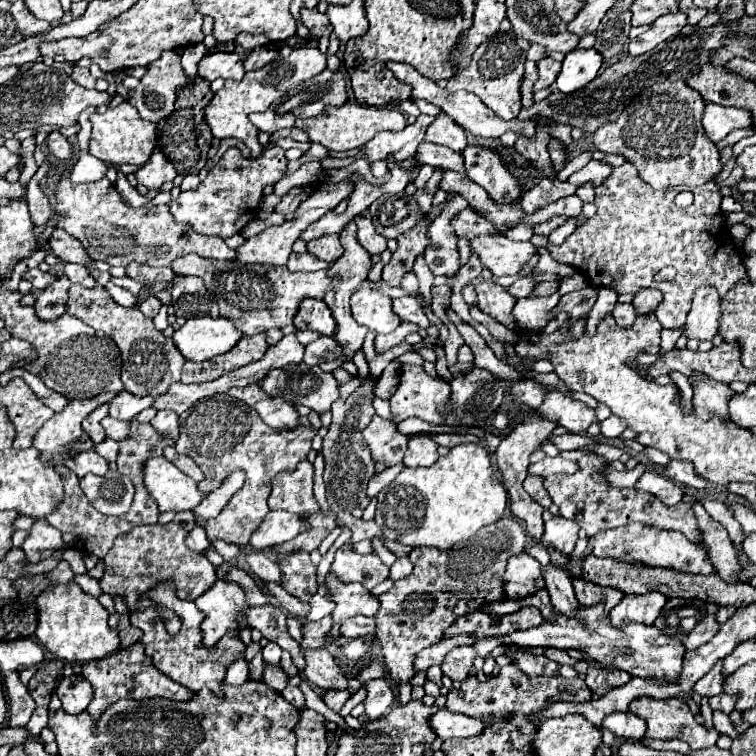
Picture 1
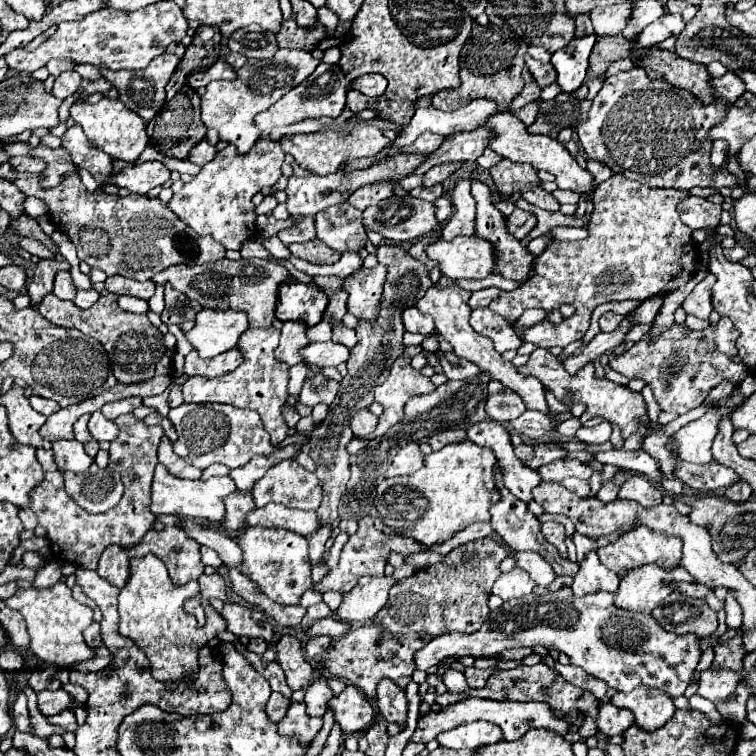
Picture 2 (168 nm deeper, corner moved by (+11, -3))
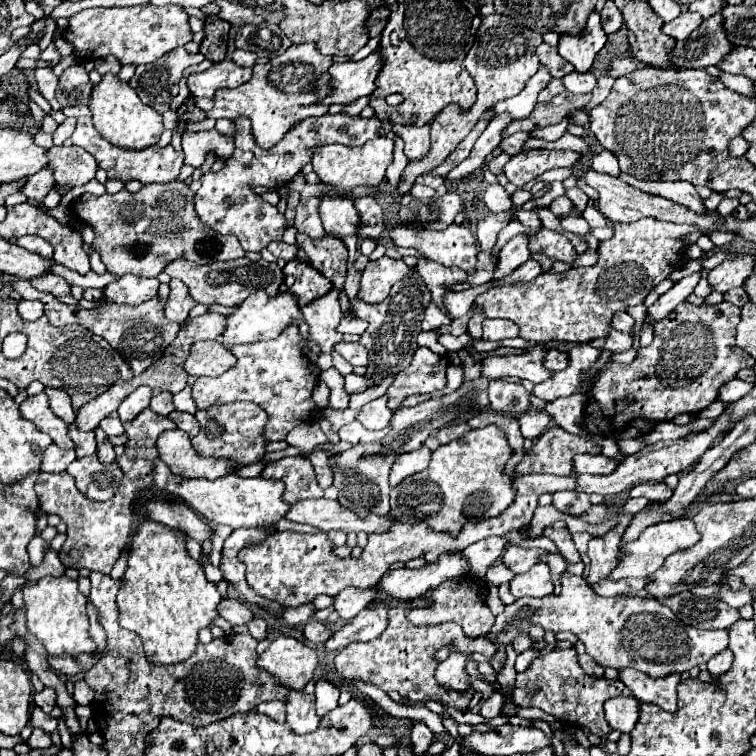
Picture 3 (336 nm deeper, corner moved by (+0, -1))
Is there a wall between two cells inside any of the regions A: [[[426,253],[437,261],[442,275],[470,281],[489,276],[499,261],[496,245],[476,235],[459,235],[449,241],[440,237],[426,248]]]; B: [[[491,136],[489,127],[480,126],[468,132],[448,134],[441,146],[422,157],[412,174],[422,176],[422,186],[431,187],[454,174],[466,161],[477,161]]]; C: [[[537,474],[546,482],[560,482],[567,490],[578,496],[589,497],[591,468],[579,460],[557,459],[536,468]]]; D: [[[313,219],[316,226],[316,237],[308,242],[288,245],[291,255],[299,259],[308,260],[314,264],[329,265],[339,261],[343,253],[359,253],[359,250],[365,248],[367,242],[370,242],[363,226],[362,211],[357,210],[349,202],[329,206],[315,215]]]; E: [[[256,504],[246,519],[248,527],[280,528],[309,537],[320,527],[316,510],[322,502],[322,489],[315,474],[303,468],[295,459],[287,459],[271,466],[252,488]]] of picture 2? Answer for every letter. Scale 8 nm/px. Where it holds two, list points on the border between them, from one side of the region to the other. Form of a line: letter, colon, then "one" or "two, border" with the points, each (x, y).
A: one
B: two, border (462, 162), (446, 161), (433, 165), (423, 176)
C: two, border (559, 481), (571, 476), (588, 481)
D: two, border (316, 237), (328, 246), (340, 255)
E: two, border (256, 507), (261, 507), (269, 502), (276, 502), (305, 511), (315, 511)

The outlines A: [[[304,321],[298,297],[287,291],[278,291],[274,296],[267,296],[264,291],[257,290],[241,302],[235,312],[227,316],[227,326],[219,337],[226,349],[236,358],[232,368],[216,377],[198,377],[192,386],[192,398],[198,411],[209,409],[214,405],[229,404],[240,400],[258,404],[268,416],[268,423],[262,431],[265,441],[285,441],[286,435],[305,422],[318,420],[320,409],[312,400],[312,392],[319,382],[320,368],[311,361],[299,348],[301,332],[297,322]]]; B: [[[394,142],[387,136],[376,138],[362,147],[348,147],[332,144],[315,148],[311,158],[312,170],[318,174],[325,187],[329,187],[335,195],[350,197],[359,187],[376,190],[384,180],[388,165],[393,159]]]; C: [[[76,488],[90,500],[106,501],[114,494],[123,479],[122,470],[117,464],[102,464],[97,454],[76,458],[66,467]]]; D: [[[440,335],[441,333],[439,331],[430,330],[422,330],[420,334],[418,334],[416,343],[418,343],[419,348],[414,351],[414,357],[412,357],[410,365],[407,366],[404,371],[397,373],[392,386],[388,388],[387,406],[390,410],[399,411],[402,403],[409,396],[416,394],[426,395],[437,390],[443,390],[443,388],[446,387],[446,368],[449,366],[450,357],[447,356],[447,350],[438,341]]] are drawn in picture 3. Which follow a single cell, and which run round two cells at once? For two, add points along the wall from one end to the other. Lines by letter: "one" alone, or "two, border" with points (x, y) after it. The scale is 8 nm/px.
A: two, border (295, 326), (286, 327), (274, 338), (235, 343), (228, 348)
B: one
C: one
D: two, border (419, 347), (427, 347), (439, 355), (446, 355)

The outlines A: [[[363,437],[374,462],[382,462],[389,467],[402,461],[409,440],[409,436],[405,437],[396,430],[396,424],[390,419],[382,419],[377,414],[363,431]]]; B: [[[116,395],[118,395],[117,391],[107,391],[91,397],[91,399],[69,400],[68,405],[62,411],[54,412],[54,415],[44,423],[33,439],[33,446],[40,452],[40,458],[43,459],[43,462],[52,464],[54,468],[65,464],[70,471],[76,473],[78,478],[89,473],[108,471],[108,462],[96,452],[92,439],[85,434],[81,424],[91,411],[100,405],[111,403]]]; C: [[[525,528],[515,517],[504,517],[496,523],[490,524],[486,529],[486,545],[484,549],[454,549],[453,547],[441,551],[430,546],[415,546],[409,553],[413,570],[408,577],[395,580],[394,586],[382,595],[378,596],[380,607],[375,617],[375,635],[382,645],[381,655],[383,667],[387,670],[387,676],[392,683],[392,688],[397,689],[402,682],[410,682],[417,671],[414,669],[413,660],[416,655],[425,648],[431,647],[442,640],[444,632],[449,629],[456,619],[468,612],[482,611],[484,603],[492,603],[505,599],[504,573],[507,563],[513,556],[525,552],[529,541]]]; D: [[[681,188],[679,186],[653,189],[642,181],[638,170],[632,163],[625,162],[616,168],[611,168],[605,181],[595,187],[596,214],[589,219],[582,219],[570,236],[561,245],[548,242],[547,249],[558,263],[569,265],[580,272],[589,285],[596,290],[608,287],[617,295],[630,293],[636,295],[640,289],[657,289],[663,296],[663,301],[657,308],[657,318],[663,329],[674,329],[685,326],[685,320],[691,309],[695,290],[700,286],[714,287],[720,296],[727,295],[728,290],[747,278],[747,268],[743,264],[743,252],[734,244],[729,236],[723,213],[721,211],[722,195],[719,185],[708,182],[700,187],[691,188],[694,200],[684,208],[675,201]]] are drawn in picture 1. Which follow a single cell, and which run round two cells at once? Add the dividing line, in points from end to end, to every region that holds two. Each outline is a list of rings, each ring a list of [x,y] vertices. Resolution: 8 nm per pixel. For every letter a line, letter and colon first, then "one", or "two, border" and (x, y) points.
A: one
B: two, border (94, 448), (75, 452), (65, 463)
C: one
D: one

